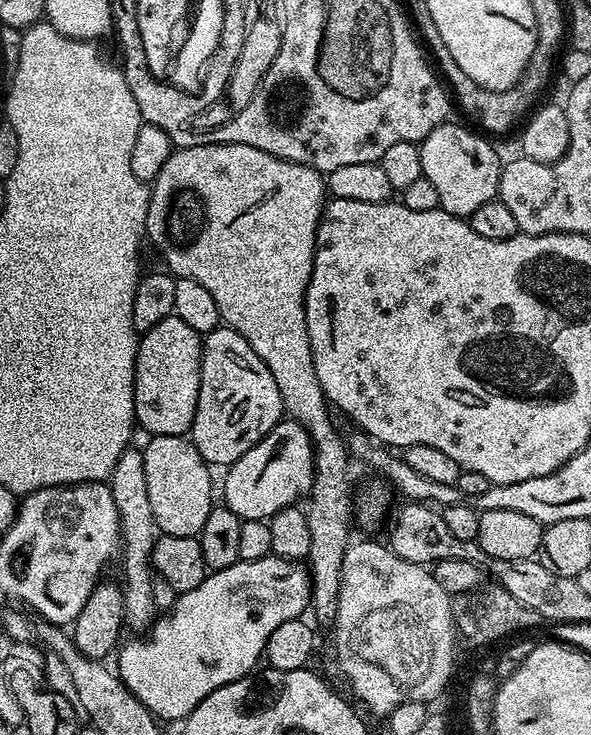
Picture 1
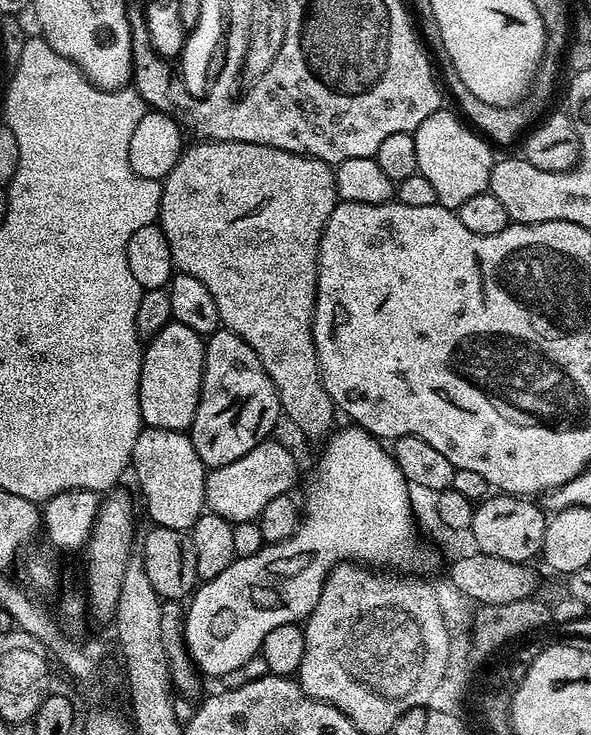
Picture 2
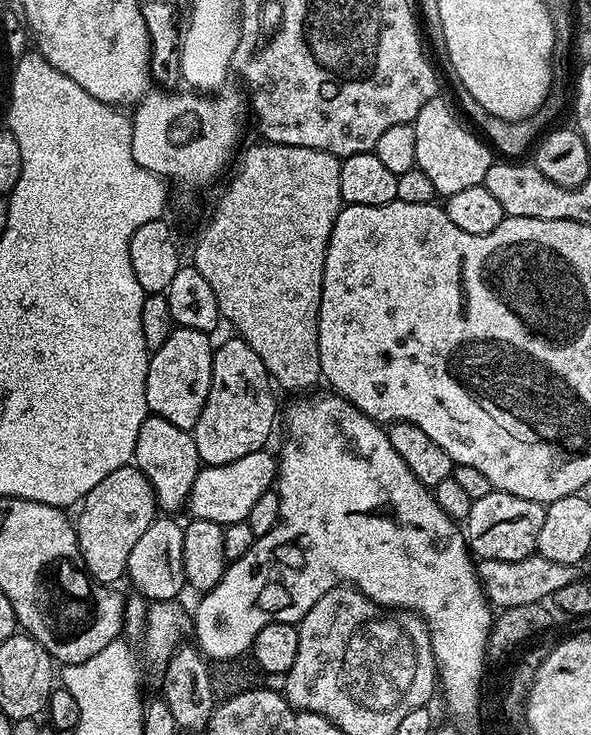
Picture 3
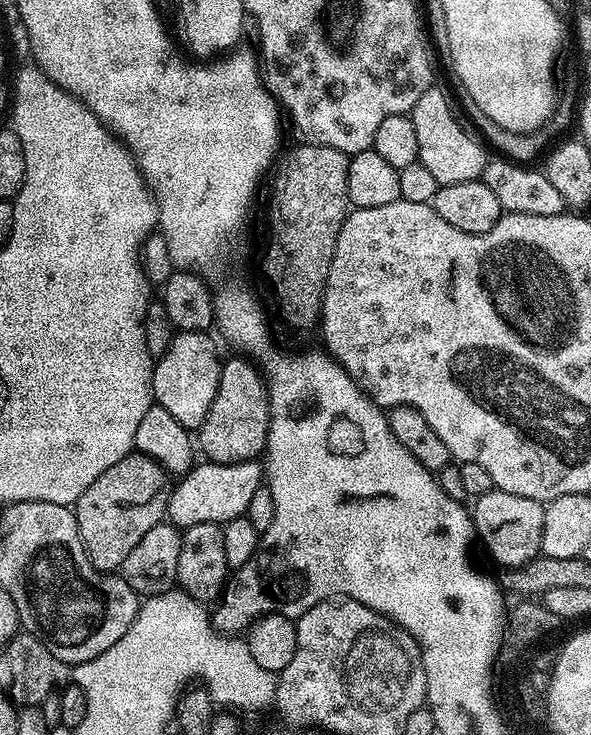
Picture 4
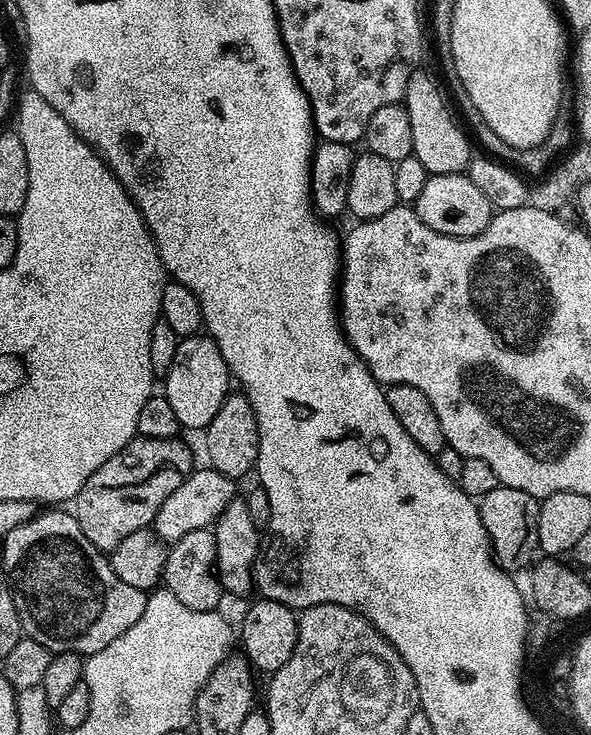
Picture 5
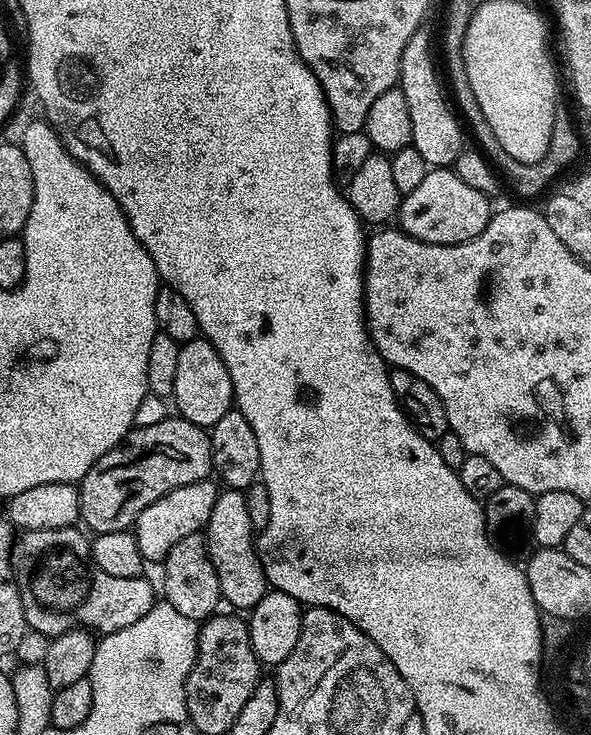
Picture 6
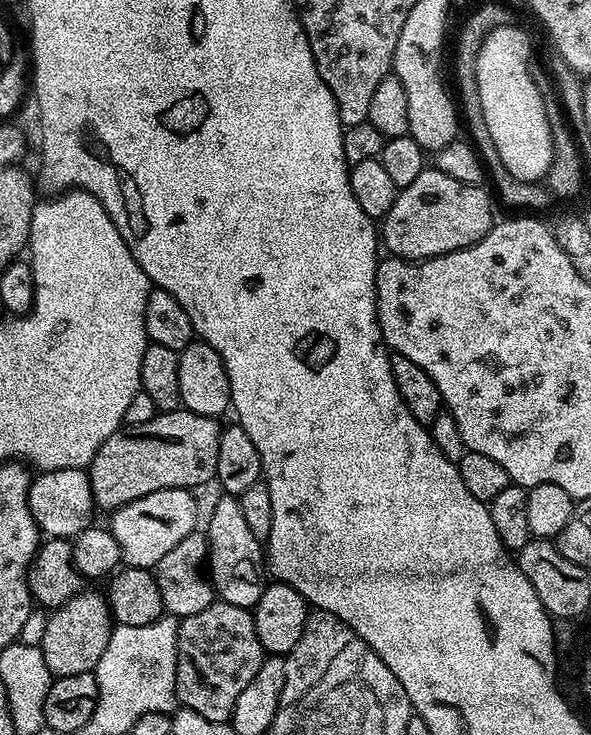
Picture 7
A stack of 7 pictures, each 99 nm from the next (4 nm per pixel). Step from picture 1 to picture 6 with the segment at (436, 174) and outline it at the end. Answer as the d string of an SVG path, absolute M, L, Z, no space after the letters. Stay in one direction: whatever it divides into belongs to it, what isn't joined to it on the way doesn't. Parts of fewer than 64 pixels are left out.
M415 32L406 44L406 50L402 52L398 87L402 94L406 94L406 103L410 106L411 147L416 148L432 168L446 168L455 165L458 154L466 147L466 141L460 129L461 117L446 91L441 73L440 76L436 73L436 64L432 61L432 44L426 32Z

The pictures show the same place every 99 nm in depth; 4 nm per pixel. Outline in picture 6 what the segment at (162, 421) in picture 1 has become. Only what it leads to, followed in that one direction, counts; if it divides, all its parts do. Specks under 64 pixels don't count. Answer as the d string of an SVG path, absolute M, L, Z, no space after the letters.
M197 338L180 345L178 370L174 377L171 399L174 401L175 411L177 408L180 411L177 413L183 419L194 422L205 430L211 430L218 418L222 418L222 414L233 411L230 370L226 370L226 362L209 340Z

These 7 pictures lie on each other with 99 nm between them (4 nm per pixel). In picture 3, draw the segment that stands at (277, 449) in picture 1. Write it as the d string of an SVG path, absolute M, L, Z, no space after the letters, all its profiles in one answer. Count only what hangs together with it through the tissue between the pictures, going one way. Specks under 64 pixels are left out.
M268 450L246 454L246 458L238 458L238 462L201 467L200 473L194 478L194 486L188 495L187 511L192 511L191 515L195 519L218 522L225 526L245 523L250 514L250 509L254 507L254 502L258 502L258 498L262 498L262 494L269 492L273 485L275 485L277 467L277 457L273 453L271 456Z

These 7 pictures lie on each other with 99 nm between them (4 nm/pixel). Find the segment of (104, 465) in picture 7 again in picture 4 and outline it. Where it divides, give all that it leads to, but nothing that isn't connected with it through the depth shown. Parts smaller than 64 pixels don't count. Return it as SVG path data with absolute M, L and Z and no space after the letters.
M135 450L122 462L114 462L106 474L98 474L74 505L78 534L92 565L100 572L115 573L126 554L165 519L169 495L170 473L157 460Z

